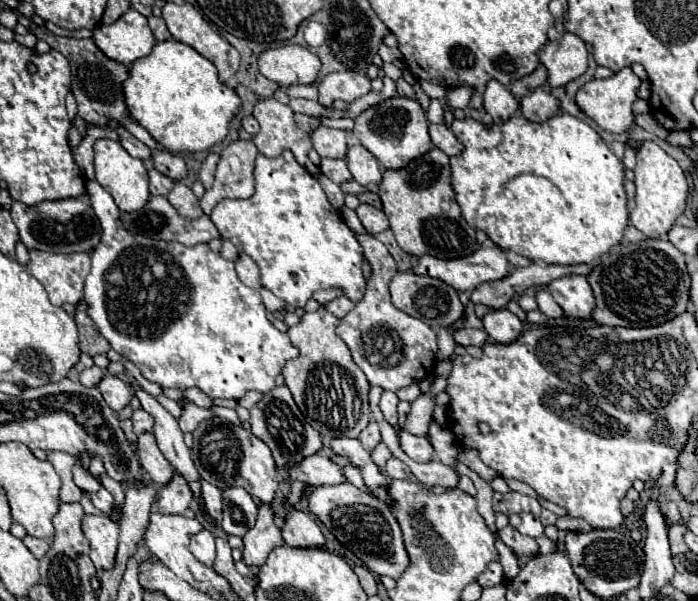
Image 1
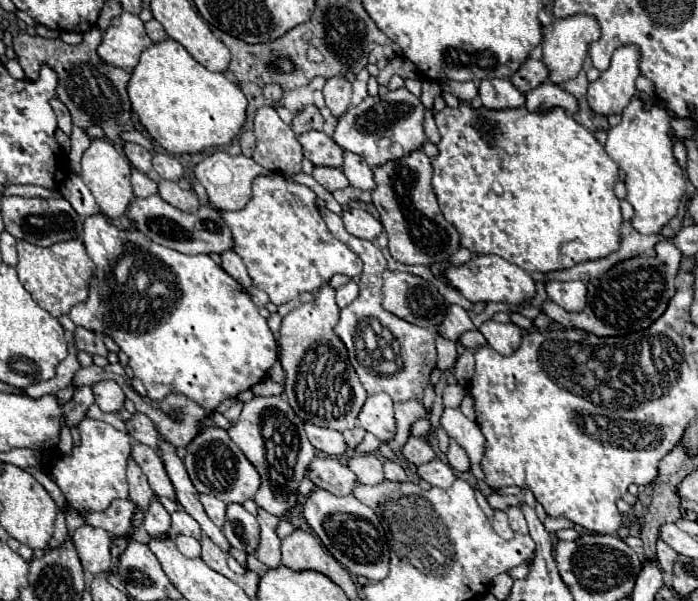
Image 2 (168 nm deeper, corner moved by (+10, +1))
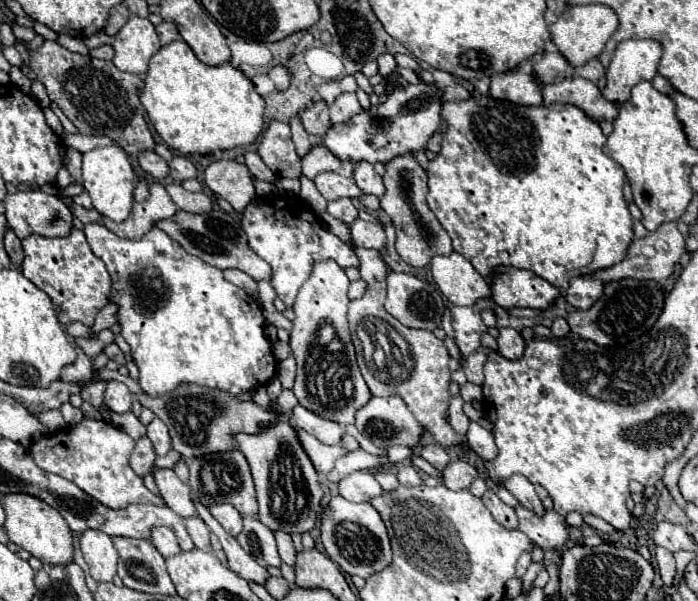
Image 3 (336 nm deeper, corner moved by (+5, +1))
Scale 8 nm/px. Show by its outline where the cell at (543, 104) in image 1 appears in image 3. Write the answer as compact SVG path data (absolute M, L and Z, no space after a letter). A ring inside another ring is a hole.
M570 76L558 84L544 86L544 104L554 102L574 104L586 114L590 114L590 118L594 118L596 122L598 120L614 122L614 118L618 116L616 106L602 96L600 88L582 76Z

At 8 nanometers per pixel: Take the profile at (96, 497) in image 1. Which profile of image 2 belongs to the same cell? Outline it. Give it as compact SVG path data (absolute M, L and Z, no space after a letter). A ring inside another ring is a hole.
M85 418L79 428L81 446L73 448L67 456L59 456L51 474L55 476L55 484L61 488L71 508L79 512L103 512L111 500L127 498L126 469L133 440L125 432L115 430L111 424L91 418Z

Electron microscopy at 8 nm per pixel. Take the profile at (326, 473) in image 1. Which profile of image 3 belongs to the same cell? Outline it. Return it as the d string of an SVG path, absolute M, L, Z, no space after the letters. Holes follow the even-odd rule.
M368 470L352 472L350 476L342 478L338 482L338 490L340 490L340 496L344 496L350 502L368 502L384 492L382 486L376 482L374 474Z

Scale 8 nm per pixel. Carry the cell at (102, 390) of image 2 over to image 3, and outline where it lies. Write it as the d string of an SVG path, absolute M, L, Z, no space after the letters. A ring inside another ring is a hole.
M108 382L106 386L106 406L118 414L124 414L124 412L130 412L130 406L132 406L132 392L128 390L126 384L122 382Z

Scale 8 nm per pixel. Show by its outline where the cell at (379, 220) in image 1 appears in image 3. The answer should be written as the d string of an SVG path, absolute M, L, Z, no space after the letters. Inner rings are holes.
M358 218L350 226L350 230L352 230L352 240L356 246L380 250L386 244L386 234L384 234L382 226L376 226L376 224L370 224L370 222L364 222Z

